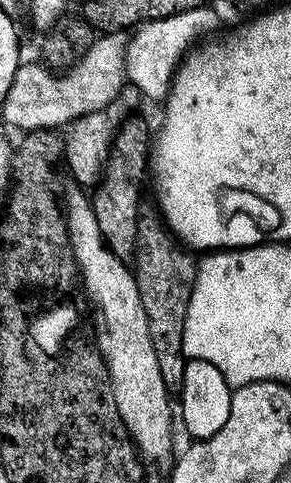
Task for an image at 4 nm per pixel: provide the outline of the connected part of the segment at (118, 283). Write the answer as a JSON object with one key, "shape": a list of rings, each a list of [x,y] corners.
{"shape":[[[74,188],[75,190],[66,191],[65,194],[65,217],[67,220],[67,231],[69,232],[69,238],[71,240],[71,247],[73,248],[73,256],[75,257],[75,263],[79,265],[79,277],[83,284],[86,297],[89,299],[90,305],[99,313],[99,322],[103,325],[104,334],[94,335],[93,341],[99,348],[99,355],[103,357],[103,363],[107,366],[107,371],[111,377],[111,387],[113,388],[113,400],[117,404],[117,412],[121,416],[121,420],[125,424],[127,433],[131,435],[131,441],[135,443],[135,449],[144,459],[152,458],[153,461],[159,462],[162,458],[170,459],[173,451],[171,452],[171,406],[173,410],[173,402],[169,397],[169,391],[166,384],[163,382],[161,376],[161,368],[157,364],[157,356],[153,352],[153,340],[149,340],[149,320],[145,320],[145,307],[141,304],[141,292],[137,292],[137,280],[135,279],[132,267],[128,265],[122,258],[118,258],[114,252],[108,248],[105,244],[105,240],[101,236],[101,228],[97,228],[97,220],[93,216],[93,208],[91,207],[91,199],[82,189]]]}

